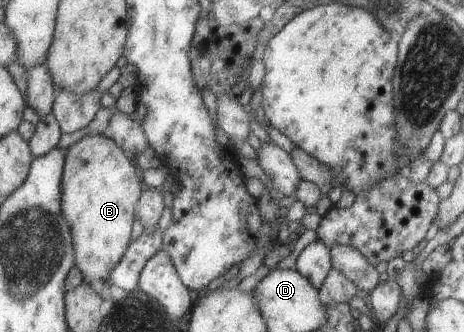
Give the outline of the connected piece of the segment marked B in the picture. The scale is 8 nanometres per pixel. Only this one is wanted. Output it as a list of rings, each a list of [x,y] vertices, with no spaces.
[[[107,135],[84,136],[76,144],[65,149],[63,172],[60,182],[61,214],[70,228],[72,236],[75,268],[83,278],[107,282],[108,272],[120,261],[127,245],[131,242],[130,233],[138,198],[141,194],[137,166],[128,160],[124,153]]]

